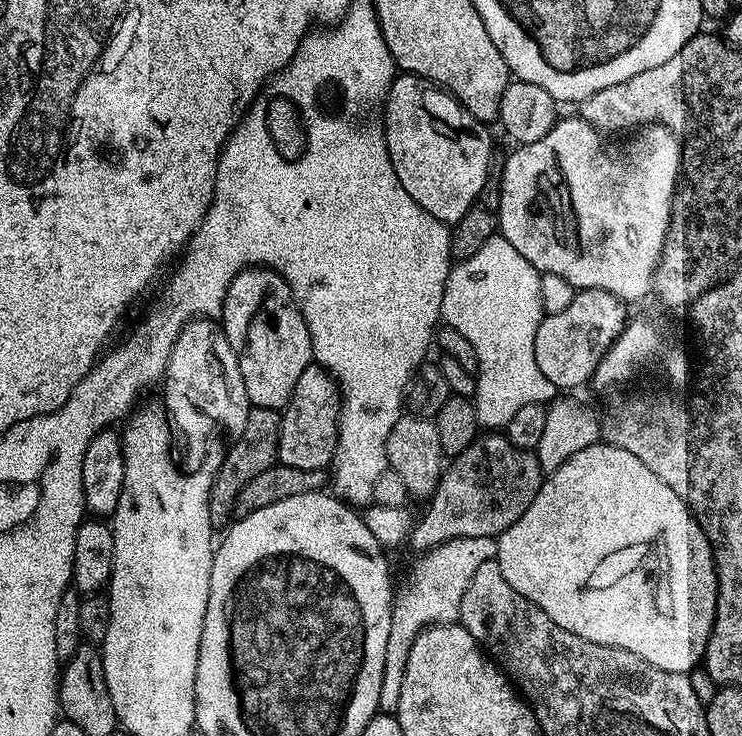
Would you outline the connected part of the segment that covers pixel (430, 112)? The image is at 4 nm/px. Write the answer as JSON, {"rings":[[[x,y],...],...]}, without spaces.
{"rings":[[[397,75],[382,109],[384,137],[402,190],[443,224],[456,224],[478,198],[494,151],[485,121],[475,120],[455,96],[420,76]]]}

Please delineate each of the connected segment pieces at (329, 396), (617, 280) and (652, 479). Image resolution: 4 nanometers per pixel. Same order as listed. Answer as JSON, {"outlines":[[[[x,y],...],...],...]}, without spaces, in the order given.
{"outlines":[[[[313,362],[298,378],[292,397],[282,409],[280,418],[280,448],[276,451],[279,463],[294,470],[324,470],[335,461],[340,421],[340,390],[336,381]]],[[[572,114],[569,120],[557,119],[546,138],[519,145],[517,152],[509,151],[500,177],[498,229],[540,273],[558,274],[577,290],[606,290],[625,302],[652,292],[654,270],[668,236],[682,155],[676,135],[661,124],[641,127],[629,136],[625,144],[607,144],[600,129]]],[[[597,442],[586,446],[586,450],[578,450],[578,454],[570,454],[558,470],[547,473],[538,494],[530,506],[526,506],[526,514],[522,514],[522,518],[518,518],[518,522],[514,522],[514,526],[496,540],[496,561],[502,570],[502,578],[506,578],[518,594],[525,596],[531,604],[537,604],[549,618],[558,622],[558,626],[562,626],[562,630],[570,630],[570,634],[578,634],[578,638],[586,638],[586,642],[630,650],[630,654],[638,654],[638,658],[671,672],[691,673],[701,663],[716,617],[716,562],[712,559],[712,547],[686,502],[682,502],[682,498],[678,498],[678,494],[674,494],[674,490],[670,490],[654,470],[638,462],[630,450]]]]}

